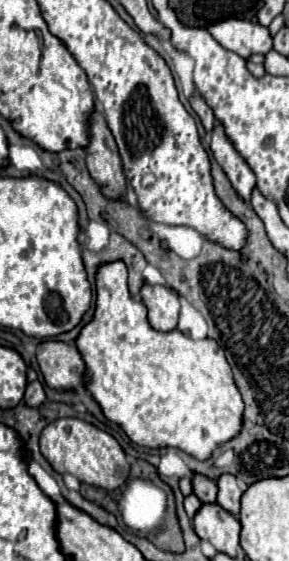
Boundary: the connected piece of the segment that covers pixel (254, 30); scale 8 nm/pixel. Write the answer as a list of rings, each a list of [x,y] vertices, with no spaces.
[[[229,18],[211,26],[209,32],[221,46],[233,50],[241,58],[249,58],[251,54],[267,54],[273,48],[269,30],[247,20]]]

